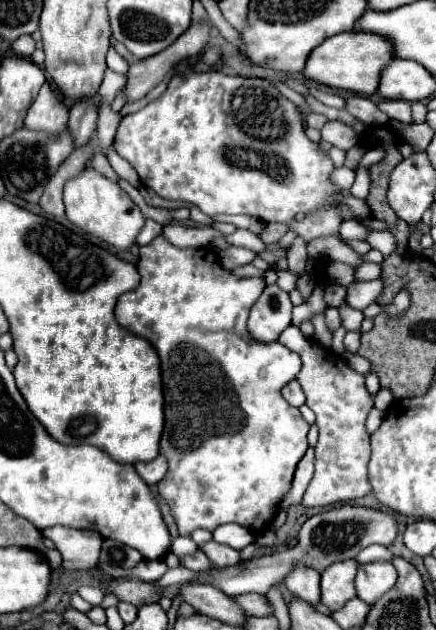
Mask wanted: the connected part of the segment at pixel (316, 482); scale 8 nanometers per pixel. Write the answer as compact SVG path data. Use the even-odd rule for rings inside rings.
M288 326L280 334L278 342L302 358L302 370L296 380L300 382L306 394L306 404L316 414L316 424L320 428L316 444L316 472L304 492L302 504L308 508L330 506L368 494L372 490L368 482L368 462L372 450L366 418L374 402L364 386L364 376L354 372L336 352L324 348L314 338L306 338L298 326Z

